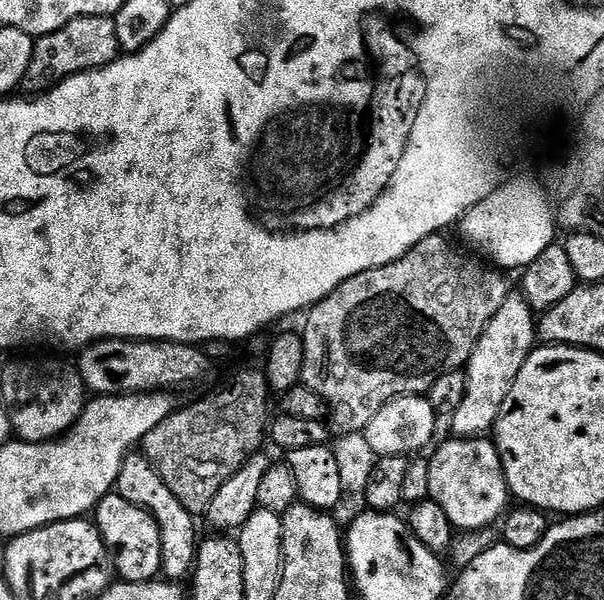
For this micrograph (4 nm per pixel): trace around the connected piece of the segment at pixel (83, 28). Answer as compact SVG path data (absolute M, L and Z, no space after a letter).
M84 16L67 22L57 32L36 37L31 54L31 66L23 85L29 94L44 94L80 72L91 72L95 68L106 68L119 56L117 21L112 16Z

